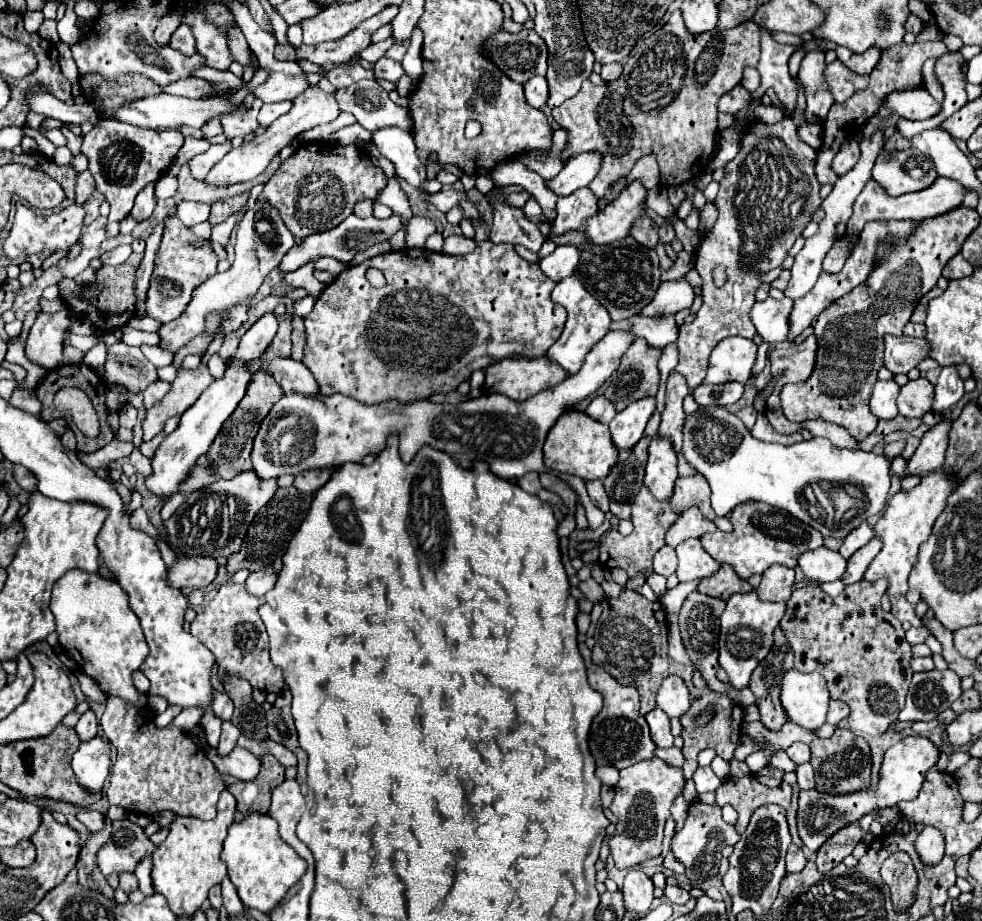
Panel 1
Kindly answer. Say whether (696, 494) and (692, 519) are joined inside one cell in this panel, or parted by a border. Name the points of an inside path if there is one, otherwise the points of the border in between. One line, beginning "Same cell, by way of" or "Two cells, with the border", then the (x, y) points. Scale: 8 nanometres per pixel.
Two cells, with the border (679, 516), (683, 515), (688, 509), (697, 507), (712, 523), (717, 525), (717, 530)

